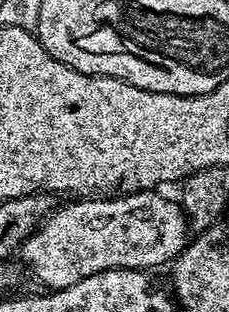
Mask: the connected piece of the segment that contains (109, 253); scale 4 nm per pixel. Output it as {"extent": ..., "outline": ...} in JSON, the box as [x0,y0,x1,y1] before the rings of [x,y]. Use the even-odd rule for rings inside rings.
{"extent":[19,190,190,290],"outline":[[[145,190],[116,194],[111,198],[80,198],[72,202],[76,204],[68,204],[65,208],[57,207],[36,231],[28,235],[26,242],[20,245],[19,255],[24,256],[25,262],[32,267],[33,274],[42,283],[48,284],[44,286],[52,290],[74,286],[74,282],[106,270],[153,270],[152,268],[160,268],[163,264],[164,267],[171,265],[188,243],[190,229],[183,208],[173,197],[171,200],[162,193],[160,190]]]}

